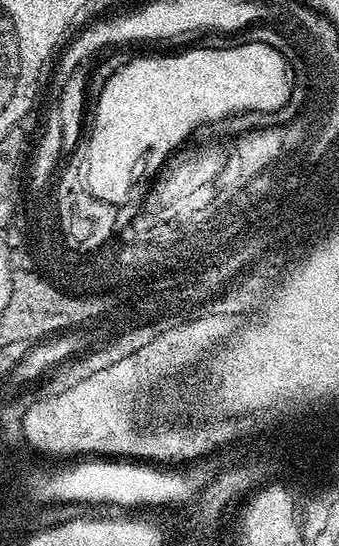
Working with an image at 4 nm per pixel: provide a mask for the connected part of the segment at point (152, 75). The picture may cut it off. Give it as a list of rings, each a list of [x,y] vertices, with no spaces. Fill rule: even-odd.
[[[244,43],[242,46],[232,46],[228,49],[211,49],[210,51],[192,51],[189,56],[174,58],[173,60],[159,60],[154,55],[148,57],[138,57],[135,61],[130,61],[127,65],[119,64],[114,73],[109,78],[101,82],[102,90],[99,91],[100,97],[98,106],[94,109],[94,126],[90,129],[87,140],[88,167],[86,175],[86,185],[92,196],[97,200],[102,200],[106,205],[121,207],[129,201],[137,202],[139,198],[147,192],[148,186],[158,175],[158,170],[166,163],[166,158],[175,151],[183,148],[187,144],[186,133],[198,125],[198,121],[206,121],[206,117],[222,117],[222,113],[230,113],[230,109],[247,109],[248,107],[258,106],[259,108],[273,108],[281,105],[289,93],[289,76],[286,74],[285,65],[282,58],[271,49],[263,48],[259,45]]]

